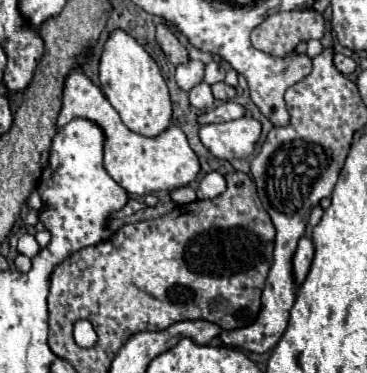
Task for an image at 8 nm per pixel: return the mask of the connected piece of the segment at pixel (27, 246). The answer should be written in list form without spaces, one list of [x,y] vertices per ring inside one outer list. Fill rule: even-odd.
[[[24,233],[20,239],[18,239],[18,251],[22,253],[22,255],[26,255],[26,257],[34,257],[34,255],[38,255],[38,251],[40,251],[40,245],[38,245],[38,241],[34,239],[34,235],[28,235],[28,233]]]

